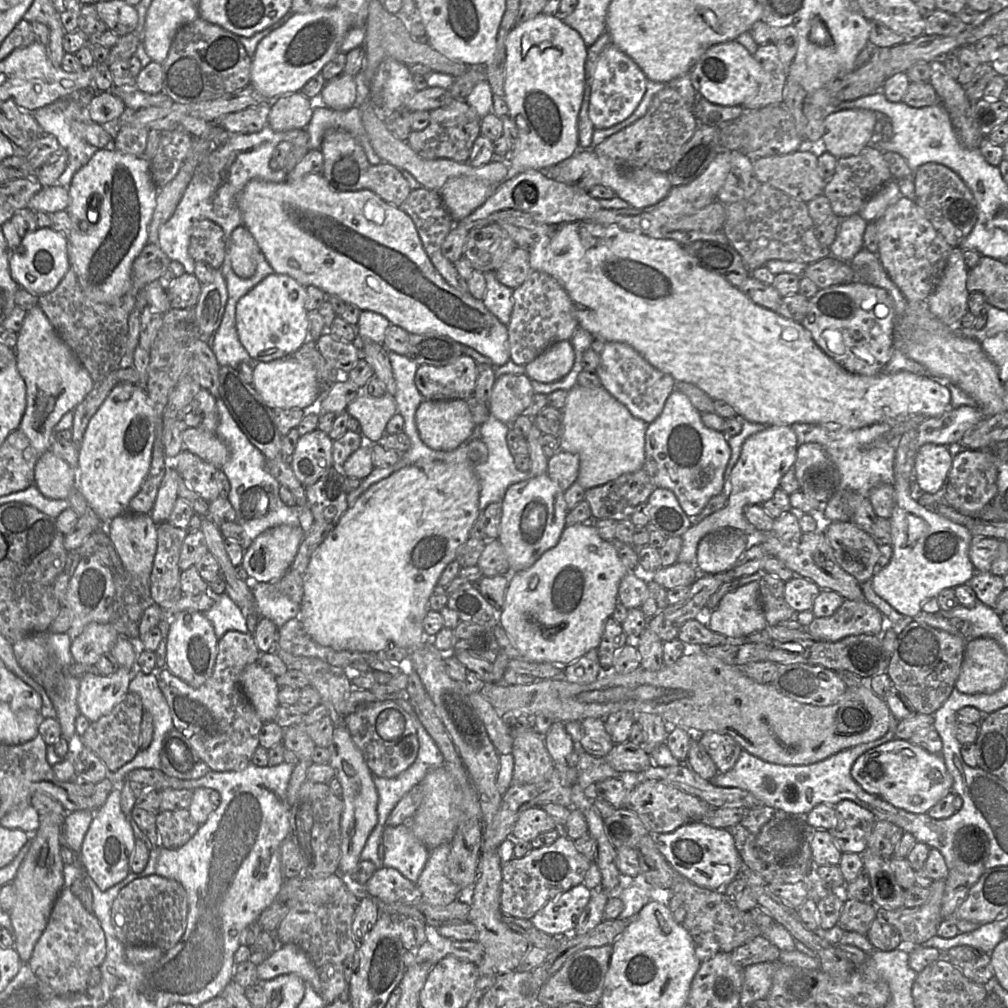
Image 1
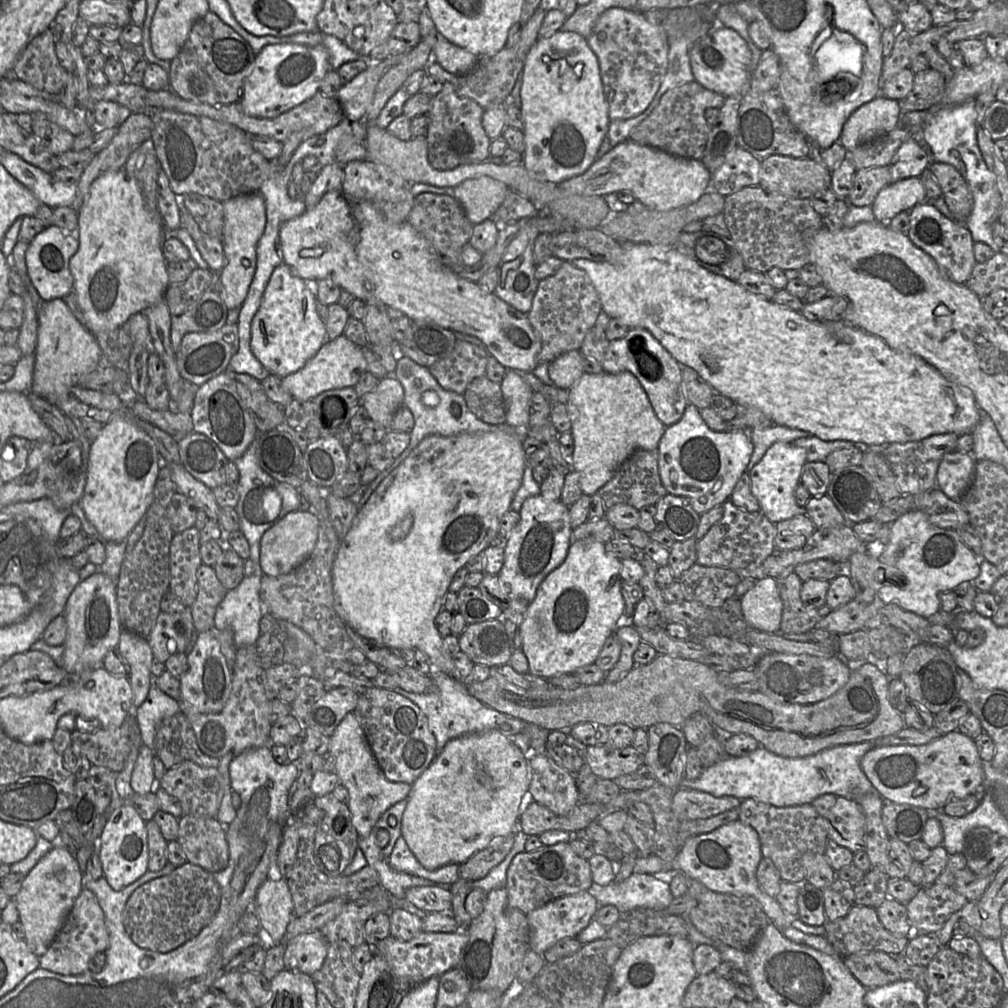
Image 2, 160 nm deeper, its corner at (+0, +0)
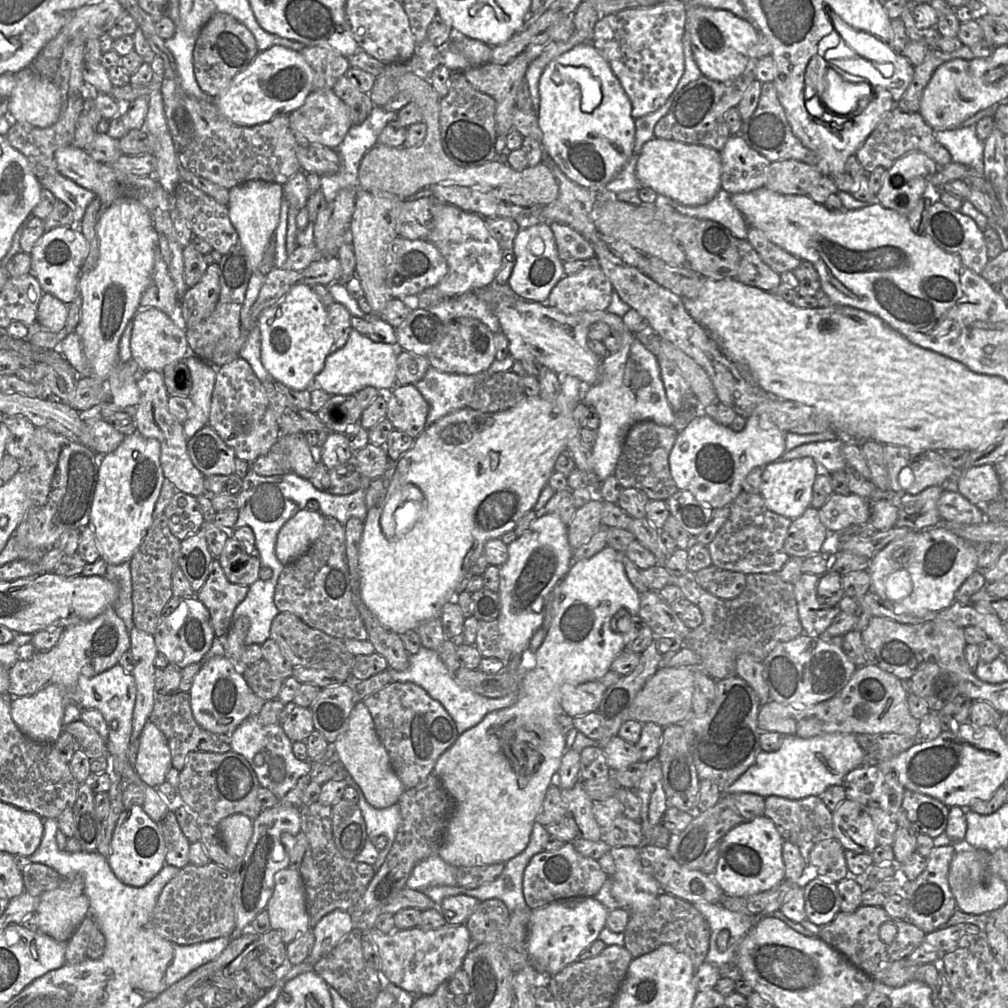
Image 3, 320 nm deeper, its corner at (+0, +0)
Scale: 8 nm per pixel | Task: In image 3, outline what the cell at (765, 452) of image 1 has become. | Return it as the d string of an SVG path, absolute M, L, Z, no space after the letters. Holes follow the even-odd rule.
M811 457L768 463L763 467L758 493L771 511L793 520L810 506L816 476L817 466Z

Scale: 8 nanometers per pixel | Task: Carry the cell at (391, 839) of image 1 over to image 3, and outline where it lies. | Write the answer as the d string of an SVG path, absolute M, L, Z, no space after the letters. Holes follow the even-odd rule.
M434 855L413 868L405 888L421 891L430 886L457 886L456 874L456 867Z

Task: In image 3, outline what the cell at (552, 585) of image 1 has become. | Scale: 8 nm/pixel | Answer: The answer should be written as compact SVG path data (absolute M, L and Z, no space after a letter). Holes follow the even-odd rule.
M606 546L599 553L595 554L589 559L582 559L574 561L566 575L558 582L550 593L550 608L552 610L552 622L547 631L547 635L535 653L535 666L528 669L520 688L518 690L518 699L510 707L493 711L487 714L483 720L476 726L459 734L455 743L444 751L438 758L433 772L437 776L446 791L449 793L453 801L453 808L451 815L447 821L443 838L438 850L438 856L449 865L458 867L473 867L486 866L493 864L506 864L514 857L521 854L528 846L533 831L536 817L538 816L546 793L550 786L558 786L558 770L561 765L562 757L567 750L566 736L567 733L574 729L573 718L566 715L561 706L561 687L564 684L578 685L585 682L597 681L610 671L612 662L616 657L625 650L627 644L635 638L635 622L632 621L630 630L625 634L620 634L613 631L611 628L611 621L614 615L621 609L627 610L633 617L638 616L640 610L640 593L634 588L629 581L625 572L624 564L620 559L618 551L610 546Z

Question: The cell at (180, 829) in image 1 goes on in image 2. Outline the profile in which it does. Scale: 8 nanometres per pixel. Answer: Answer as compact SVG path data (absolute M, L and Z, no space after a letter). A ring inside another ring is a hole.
M183 815L179 818L176 841L181 845L188 863L216 873L229 864L226 826L215 818Z

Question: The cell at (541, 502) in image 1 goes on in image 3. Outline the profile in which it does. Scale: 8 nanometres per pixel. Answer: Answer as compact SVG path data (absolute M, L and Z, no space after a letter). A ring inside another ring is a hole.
M555 513L533 520L528 530L507 548L508 559L500 567L497 621L503 647L515 657L529 648L532 637L541 628L549 595L573 563L573 551L568 541L568 528Z

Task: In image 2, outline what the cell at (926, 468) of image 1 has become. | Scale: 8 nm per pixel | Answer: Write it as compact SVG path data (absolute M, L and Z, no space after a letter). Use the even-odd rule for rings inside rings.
M952 451L945 454L937 470L937 488L948 498L959 501L973 481L976 461L968 453Z

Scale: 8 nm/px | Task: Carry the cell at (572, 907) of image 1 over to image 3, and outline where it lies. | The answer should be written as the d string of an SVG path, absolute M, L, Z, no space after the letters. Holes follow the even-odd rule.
M591 897L560 900L530 912L526 950L530 964L540 974L540 985L548 986L550 976L576 962L581 952L598 939L606 926L608 911Z

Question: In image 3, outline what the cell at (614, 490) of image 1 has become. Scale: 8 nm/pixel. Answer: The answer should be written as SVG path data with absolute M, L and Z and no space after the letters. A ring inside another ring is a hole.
M640 421L633 425L625 438L623 450L613 475L623 488L636 488L651 500L666 500L678 491L669 468L669 454L676 442L678 431L673 426Z

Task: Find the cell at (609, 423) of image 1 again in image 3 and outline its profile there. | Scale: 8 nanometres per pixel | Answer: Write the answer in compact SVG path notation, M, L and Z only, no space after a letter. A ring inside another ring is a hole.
M627 327L623 328L621 333L620 349L603 358L599 366L600 379L596 384L585 386L582 390L581 403L593 407L599 417L599 426L596 430L597 436L590 450L590 465L592 474L597 481L602 483L608 476L613 475L623 450L626 435L633 425L640 421L653 421L659 425L672 426L675 413L667 400L656 356Z

